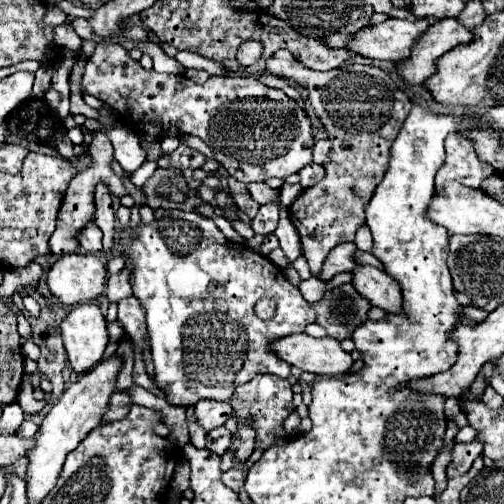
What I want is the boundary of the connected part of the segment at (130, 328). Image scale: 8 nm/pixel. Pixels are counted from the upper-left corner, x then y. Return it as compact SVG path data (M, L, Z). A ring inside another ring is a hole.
M128 296L118 302L118 320L122 322L132 342L136 346L142 346L146 334L146 318L144 318L144 308L136 296Z

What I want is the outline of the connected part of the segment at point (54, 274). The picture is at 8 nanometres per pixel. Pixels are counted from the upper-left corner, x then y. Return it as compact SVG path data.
M64 254L48 270L46 284L60 304L84 304L98 298L104 290L106 266L92 254Z

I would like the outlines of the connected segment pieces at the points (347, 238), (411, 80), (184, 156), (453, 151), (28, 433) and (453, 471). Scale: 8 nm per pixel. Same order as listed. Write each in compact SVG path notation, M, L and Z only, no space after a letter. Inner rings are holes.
M278 50L266 60L266 70L286 80L292 78L308 88L308 100L332 140L332 160L324 166L324 180L302 190L290 208L290 220L300 234L302 256L306 258L310 272L318 274L326 254L338 244L354 242L356 230L366 222L364 206L388 170L390 146L396 140L412 102L392 78L376 66L346 64L336 70L316 72L302 66L288 50Z
M454 18L438 20L424 32L424 36L420 36L420 40L414 42L412 54L406 60L400 60L396 64L398 74L410 86L422 84L426 78L430 78L436 72L434 62L442 54L470 40L472 40L472 30L464 28L458 20Z
M180 142L180 146L168 154L168 156L162 156L158 160L158 166L160 168L178 168L182 170L182 174L194 174L194 170L198 170L202 164L206 162L206 156L198 150L192 150L190 146L186 146L184 142Z
M450 134L446 138L446 160L436 174L436 188L440 190L444 182L456 180L468 188L480 188L480 184L492 176L492 168L478 160L472 142L462 134Z
M24 420L22 426L16 430L16 436L22 436L22 438L32 438L36 434L36 430L40 428L40 420L32 422L32 420Z
M472 440L468 444L456 444L454 452L452 452L452 462L448 466L448 478L454 476L462 476L464 472L470 470L472 462L482 454L484 444L480 444L480 440Z

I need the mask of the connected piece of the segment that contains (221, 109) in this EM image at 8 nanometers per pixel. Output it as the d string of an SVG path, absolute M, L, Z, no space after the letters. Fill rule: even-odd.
M98 44L92 58L86 64L82 78L82 88L86 94L96 96L108 108L112 108L120 124L138 132L138 122L142 132L162 140L166 136L190 134L198 136L216 156L216 160L228 170L228 174L242 182L264 182L268 178L288 178L300 172L312 162L312 126L300 106L290 100L282 90L268 88L252 76L212 76L204 84L196 84L182 74L158 74L154 70L144 70L140 62L132 60L128 50L120 44Z

